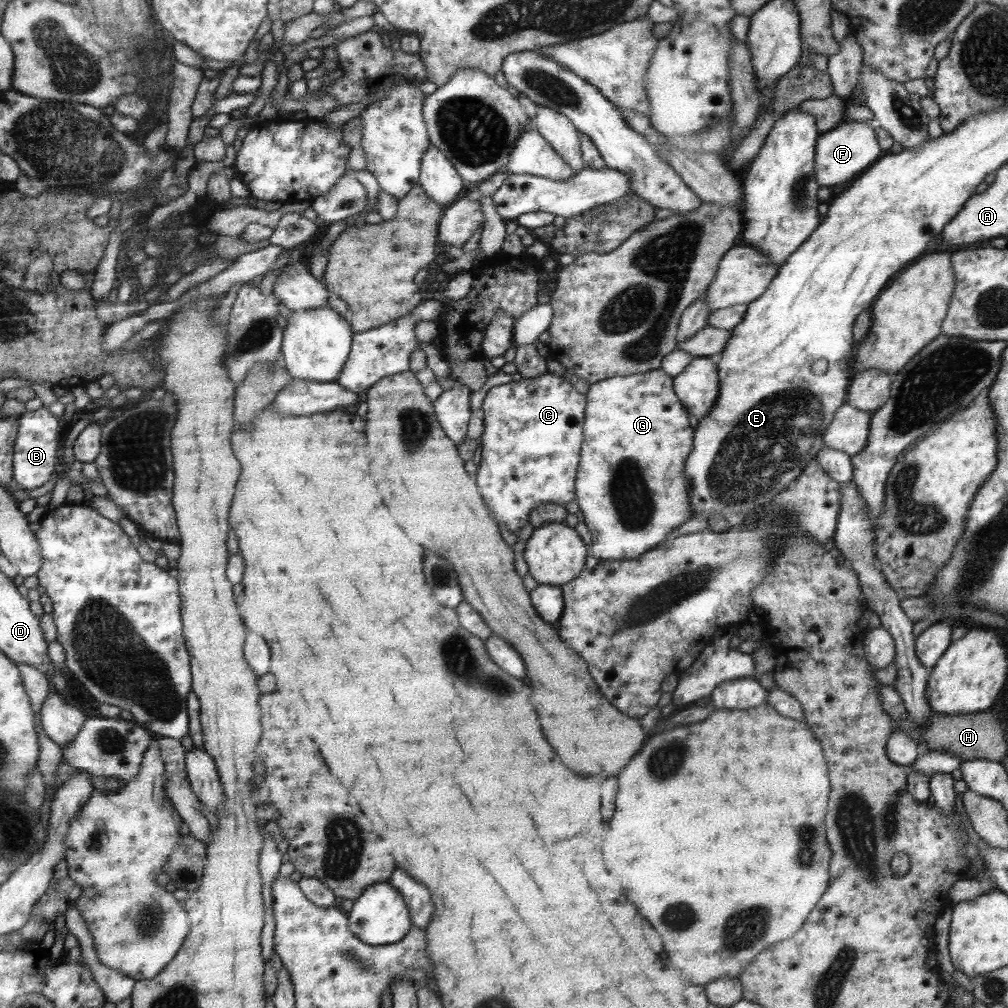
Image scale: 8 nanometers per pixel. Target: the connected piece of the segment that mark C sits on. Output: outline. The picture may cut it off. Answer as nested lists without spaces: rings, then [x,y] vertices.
[[[549,372],[494,386],[486,392],[481,404],[484,424],[479,436],[481,453],[475,478],[497,525],[502,522],[509,532],[517,534],[539,505],[563,505],[576,498],[576,472],[580,464],[580,446],[584,442],[583,408],[586,404],[586,396],[575,392],[575,387],[563,377]]]

